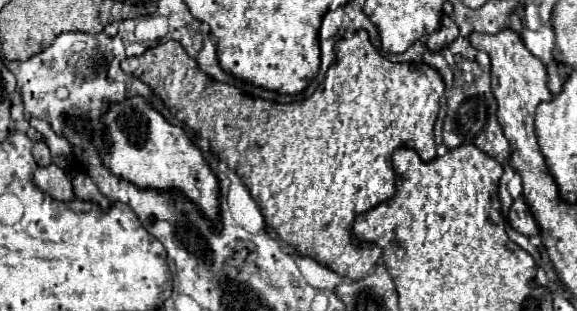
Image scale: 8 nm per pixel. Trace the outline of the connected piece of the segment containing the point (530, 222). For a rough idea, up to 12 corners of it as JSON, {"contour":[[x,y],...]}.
{"contour":[[522,196],[514,200],[508,220],[524,236],[540,234],[538,222]]}

